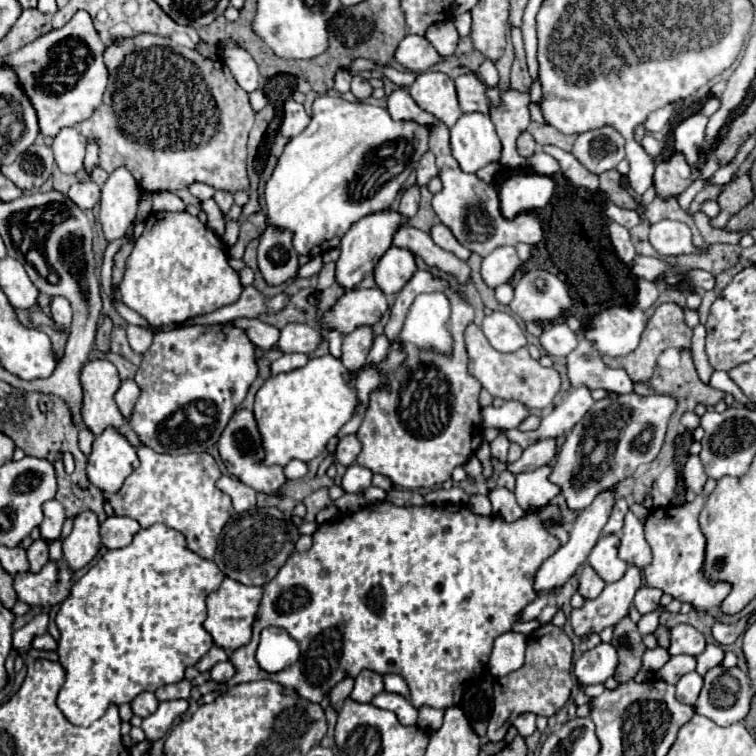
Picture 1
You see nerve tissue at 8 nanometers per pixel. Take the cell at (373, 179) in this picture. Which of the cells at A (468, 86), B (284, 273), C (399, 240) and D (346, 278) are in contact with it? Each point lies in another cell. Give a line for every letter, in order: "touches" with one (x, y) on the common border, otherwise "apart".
A: apart
B: touches (290, 231)
C: apart
D: touches (361, 219)

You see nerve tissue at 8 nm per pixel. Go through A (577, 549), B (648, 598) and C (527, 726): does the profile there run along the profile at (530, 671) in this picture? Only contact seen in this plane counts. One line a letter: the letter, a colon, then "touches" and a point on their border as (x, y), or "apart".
A: apart
B: apart
C: touches (525, 713)

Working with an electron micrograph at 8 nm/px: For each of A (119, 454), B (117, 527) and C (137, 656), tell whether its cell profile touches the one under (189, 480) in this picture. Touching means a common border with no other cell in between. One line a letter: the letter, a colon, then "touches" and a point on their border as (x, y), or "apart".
A: touches (129, 475)
B: touches (130, 517)
C: touches (182, 535)

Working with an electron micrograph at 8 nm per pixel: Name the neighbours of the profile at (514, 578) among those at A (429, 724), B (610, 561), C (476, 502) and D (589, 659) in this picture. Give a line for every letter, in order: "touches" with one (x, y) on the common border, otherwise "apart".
A: touches (431, 707)
B: apart
C: touches (477, 513)
D: apart

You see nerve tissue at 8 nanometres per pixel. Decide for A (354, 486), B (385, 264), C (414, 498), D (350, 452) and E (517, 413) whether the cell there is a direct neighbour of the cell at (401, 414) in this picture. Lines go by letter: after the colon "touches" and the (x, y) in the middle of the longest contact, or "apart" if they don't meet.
A: touches (365, 467)
B: touches (406, 282)
C: touches (408, 489)
D: touches (361, 446)
E: touches (481, 419)

